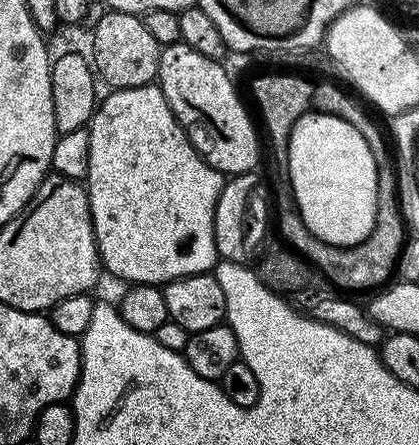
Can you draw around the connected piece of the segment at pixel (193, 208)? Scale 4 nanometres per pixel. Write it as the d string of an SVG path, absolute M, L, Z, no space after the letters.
M150 85L113 89L107 98L100 100L87 130L91 137L87 192L100 266L126 279L129 285L164 285L179 277L212 272L219 262L213 210L226 176L215 170L191 145L187 133L171 113L171 105L167 105L161 88Z

